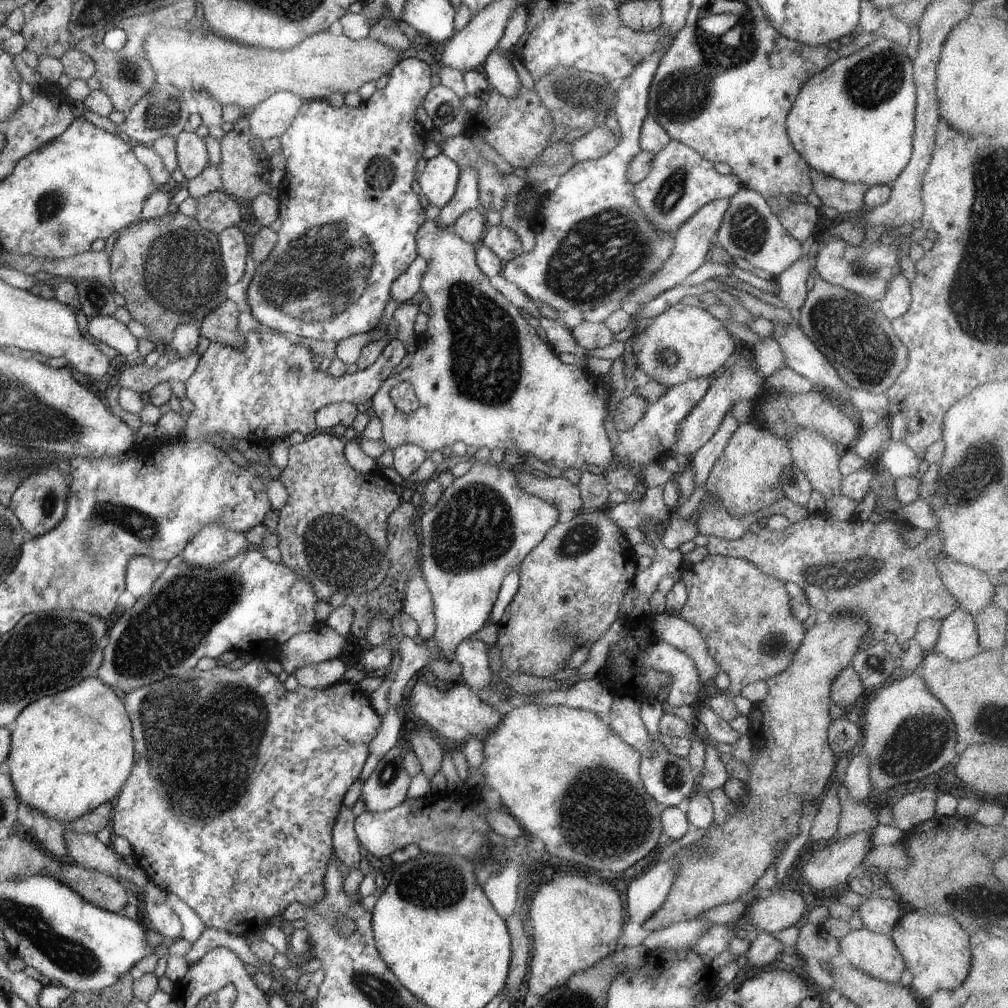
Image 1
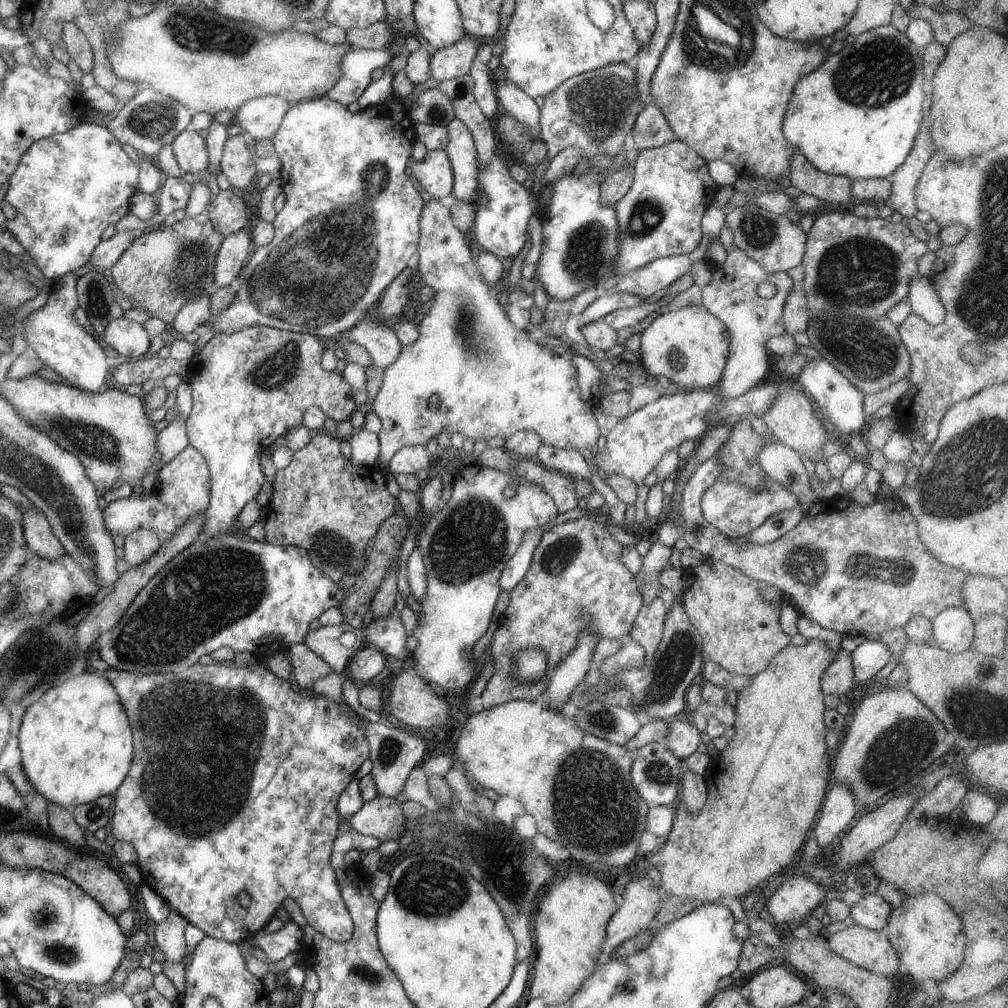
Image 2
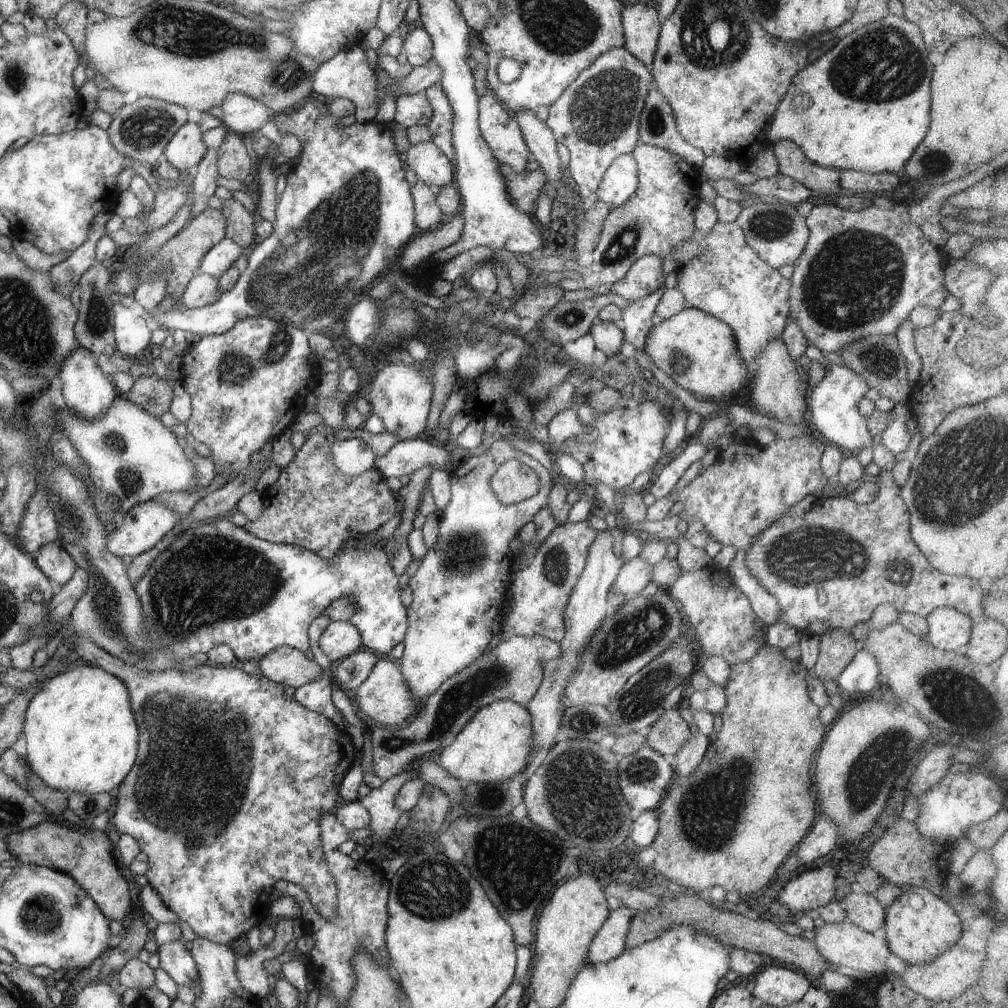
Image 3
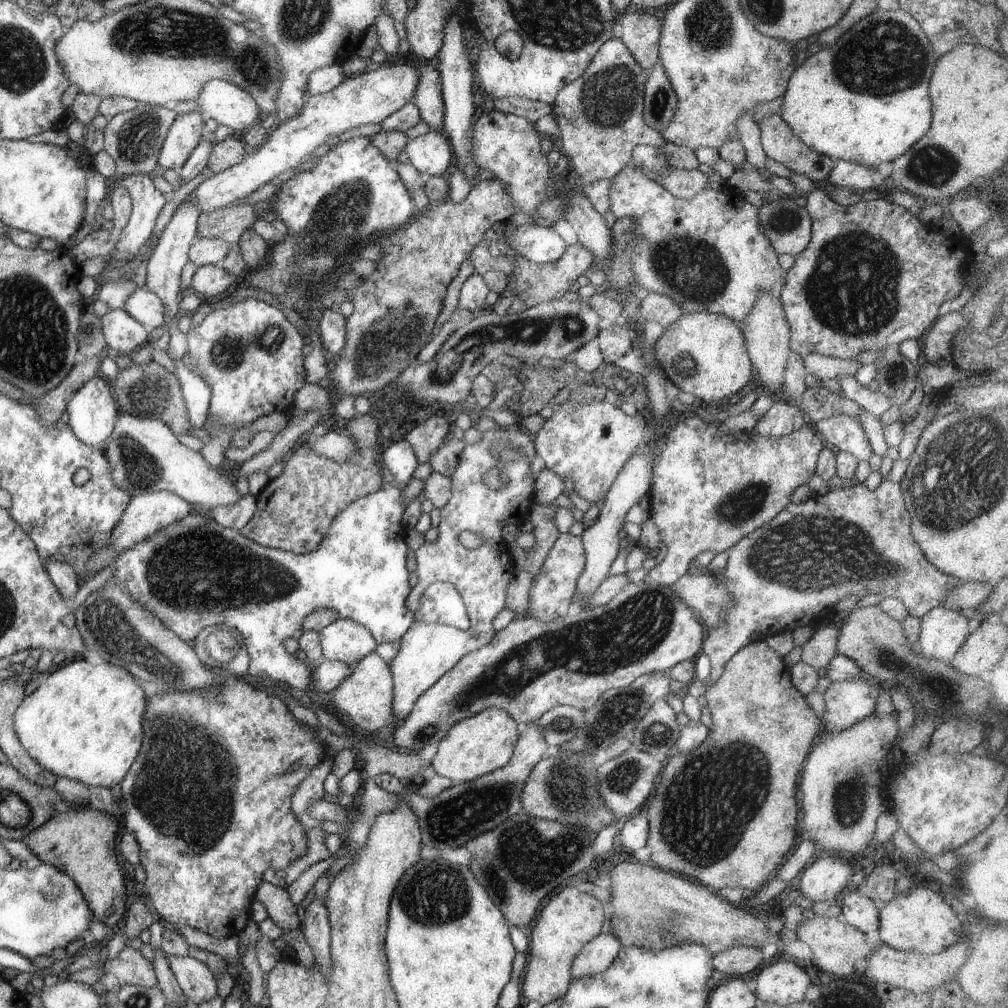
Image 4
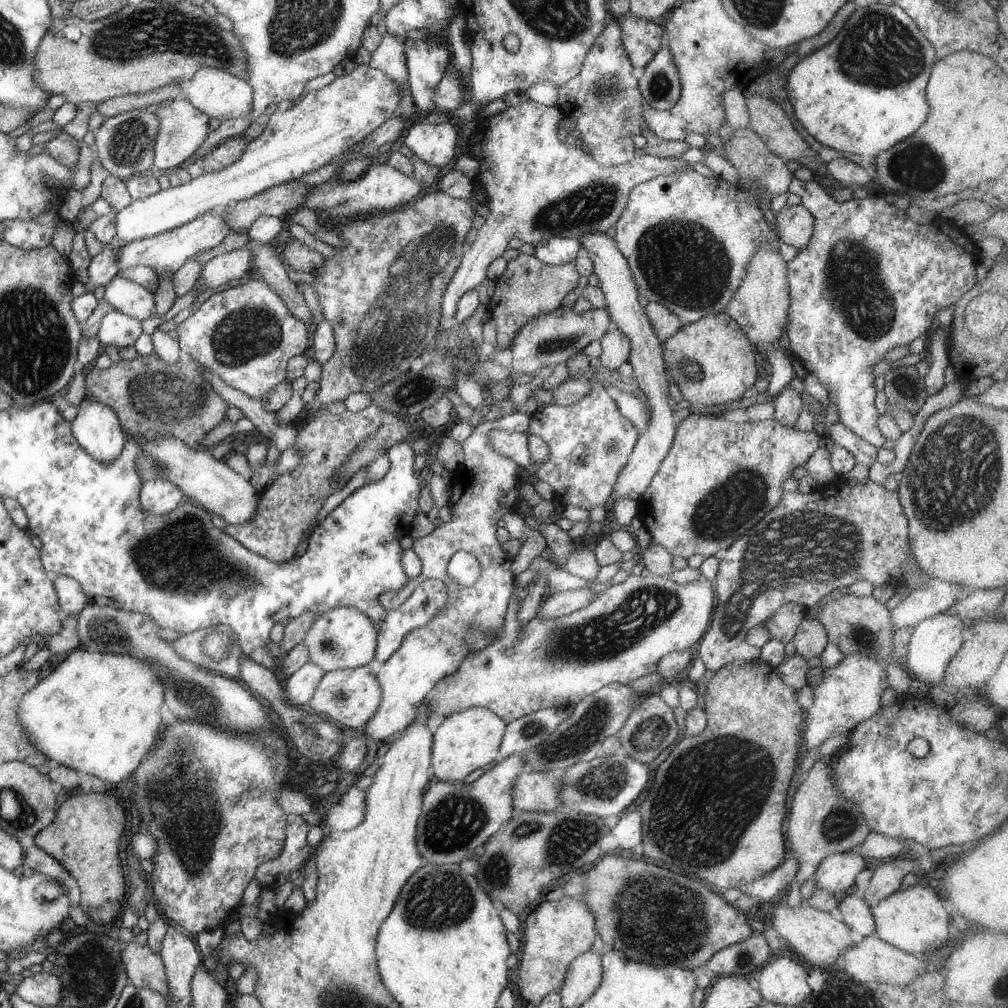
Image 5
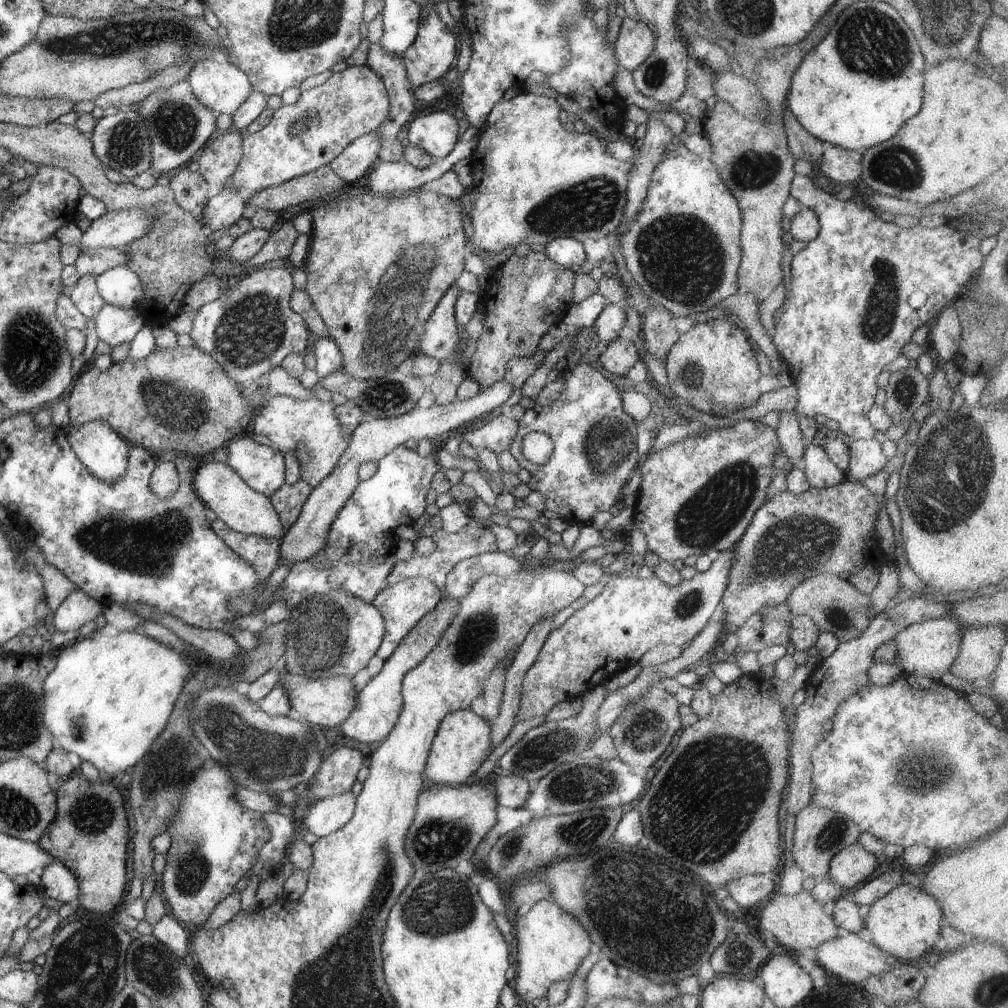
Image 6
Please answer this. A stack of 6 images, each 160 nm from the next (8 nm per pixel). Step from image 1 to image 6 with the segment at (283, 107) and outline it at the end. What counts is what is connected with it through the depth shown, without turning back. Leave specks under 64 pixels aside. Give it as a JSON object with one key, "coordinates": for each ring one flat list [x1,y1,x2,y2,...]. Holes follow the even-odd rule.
{"coordinates":[[200,59,189,71,186,80,191,84,196,98,206,108,212,109,220,115,232,116,240,108,240,105,248,100,253,91,248,76,242,70,236,68,236,65,233,65,229,60,218,62,213,59]]}

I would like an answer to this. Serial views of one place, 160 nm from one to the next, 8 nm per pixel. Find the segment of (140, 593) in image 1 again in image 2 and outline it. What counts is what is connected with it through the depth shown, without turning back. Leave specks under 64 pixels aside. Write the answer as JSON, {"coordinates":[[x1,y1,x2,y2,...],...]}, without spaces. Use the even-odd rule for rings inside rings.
{"coordinates":[[140,529,132,534,125,536,124,559,126,562,135,567,136,565,146,562,161,545,159,536,151,529]]}

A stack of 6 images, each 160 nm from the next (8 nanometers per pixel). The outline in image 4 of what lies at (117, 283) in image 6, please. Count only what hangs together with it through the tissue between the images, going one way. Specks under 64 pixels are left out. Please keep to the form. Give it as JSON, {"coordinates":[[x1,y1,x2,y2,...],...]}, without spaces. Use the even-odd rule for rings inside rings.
{"coordinates":[[138,287,127,298,124,310,128,311,149,332,158,326,165,328,163,300,148,289]]}

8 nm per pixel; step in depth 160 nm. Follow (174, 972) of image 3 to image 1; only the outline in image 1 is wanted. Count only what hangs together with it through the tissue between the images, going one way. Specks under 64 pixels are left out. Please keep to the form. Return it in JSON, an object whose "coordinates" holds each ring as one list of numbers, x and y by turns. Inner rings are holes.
{"coordinates":[[149,882,143,889,147,892,144,912,150,924,165,936,167,943,180,940,180,932,184,925,166,901,168,891,152,882]]}

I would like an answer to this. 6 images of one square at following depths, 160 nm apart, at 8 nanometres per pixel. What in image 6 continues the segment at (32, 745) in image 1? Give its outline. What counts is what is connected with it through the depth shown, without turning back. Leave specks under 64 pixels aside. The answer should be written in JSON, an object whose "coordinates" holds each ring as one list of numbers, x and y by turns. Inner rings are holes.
{"coordinates":[[102,632,94,638,77,638,64,648,54,669,44,682,47,700,43,723,50,730,55,746,64,752,74,752,92,763,103,775,112,778,136,766,150,752,152,743,166,728,182,684,190,674,188,664,179,652,140,633]]}

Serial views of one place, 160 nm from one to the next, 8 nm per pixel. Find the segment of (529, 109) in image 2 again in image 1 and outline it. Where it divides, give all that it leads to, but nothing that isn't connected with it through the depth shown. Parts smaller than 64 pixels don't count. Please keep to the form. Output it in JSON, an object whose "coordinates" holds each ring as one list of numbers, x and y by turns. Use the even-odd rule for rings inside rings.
{"coordinates":[[498,47,485,58,480,69,489,80,490,88,504,96,515,97,522,86,511,61,506,57,506,52]]}

